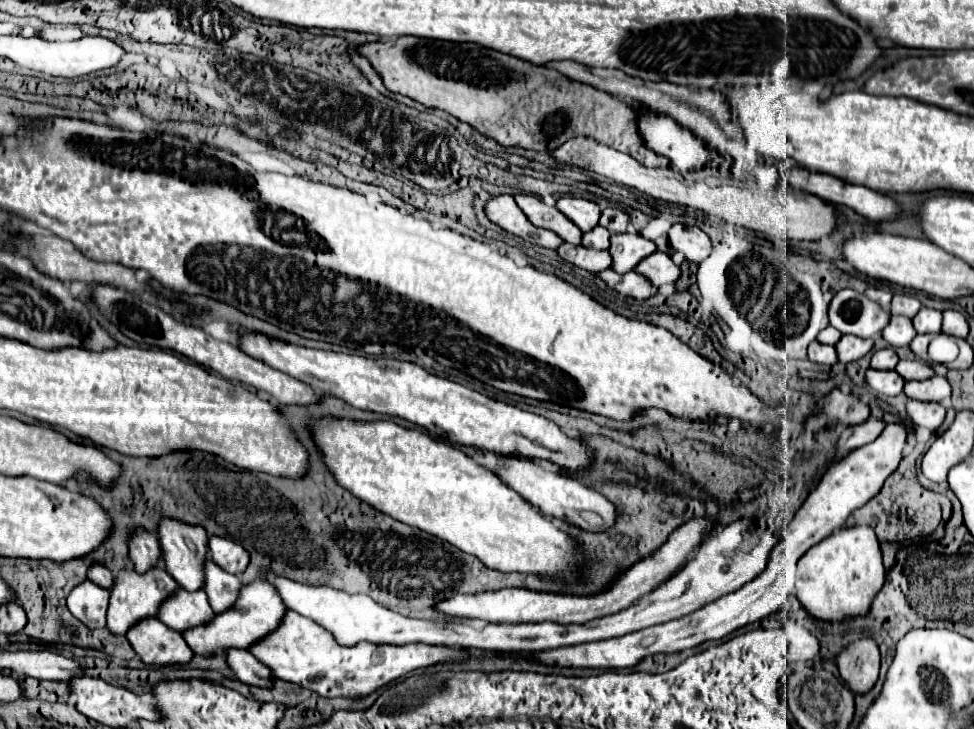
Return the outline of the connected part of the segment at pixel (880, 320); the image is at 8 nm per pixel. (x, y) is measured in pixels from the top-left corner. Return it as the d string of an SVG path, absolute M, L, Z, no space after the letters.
M841 290L829 304L829 324L843 334L873 338L889 322L889 312L855 290Z

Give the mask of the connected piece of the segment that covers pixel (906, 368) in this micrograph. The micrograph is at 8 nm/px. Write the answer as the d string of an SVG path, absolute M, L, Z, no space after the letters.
M899 360L897 368L895 368L905 380L925 380L929 376L933 376L933 368L925 362L919 360Z

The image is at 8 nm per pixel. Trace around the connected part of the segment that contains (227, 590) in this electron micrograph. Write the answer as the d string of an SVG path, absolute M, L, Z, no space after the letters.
M205 560L203 572L205 572L203 590L207 592L213 612L223 612L223 610L231 608L237 600L237 590L241 586L241 582L233 574L217 568L217 564L213 564L211 560Z

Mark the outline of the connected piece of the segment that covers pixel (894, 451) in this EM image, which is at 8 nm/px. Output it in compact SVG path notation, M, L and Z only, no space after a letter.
M887 424L881 436L867 446L861 446L859 450L853 450L847 454L841 462L833 464L821 478L821 482L809 492L793 520L787 524L783 530L783 536L779 544L773 548L771 558L767 568L753 578L751 582L743 584L739 590L725 594L703 608L681 616L677 620L669 620L665 624L649 626L637 632L629 632L619 638L609 638L601 642L587 642L587 644L577 644L577 646L567 646L567 648L557 648L557 650L547 650L537 654L535 658L545 662L545 664L559 664L559 666L575 666L575 668L631 668L635 666L641 658L659 654L659 652L679 652L685 648L693 648L701 642L707 640L717 640L733 630L751 624L755 620L761 620L769 616L771 612L779 610L789 594L795 588L795 564L797 560L813 546L817 540L823 540L829 536L833 530L837 530L841 524L847 522L847 518L853 514L853 510L861 508L867 504L879 490L881 484L895 472L895 468L901 462L901 454L905 448L905 438L907 430L901 424Z

